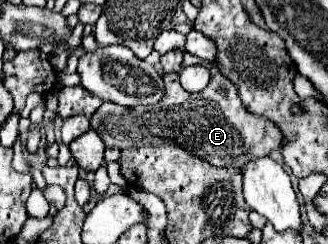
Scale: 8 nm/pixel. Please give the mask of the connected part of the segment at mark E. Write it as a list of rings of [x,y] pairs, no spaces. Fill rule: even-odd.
[[[192,54],[184,56],[184,68],[192,64],[202,64],[210,70],[210,82],[202,92],[186,92],[180,84],[180,76],[176,72],[164,76],[166,84],[166,96],[160,100],[158,106],[136,106],[136,108],[124,108],[112,102],[104,102],[96,114],[92,116],[92,128],[100,134],[104,144],[118,146],[120,150],[130,146],[160,146],[160,144],[178,144],[190,154],[204,158],[206,162],[214,166],[236,166],[244,168],[250,160],[268,156],[274,150],[280,150],[284,146],[284,134],[280,128],[276,128],[270,120],[260,118],[252,112],[248,112],[240,104],[240,96],[236,92],[236,86],[232,86],[232,80],[228,80],[220,68],[212,62],[204,62]],[[220,88],[226,88],[228,94],[222,94]]]

